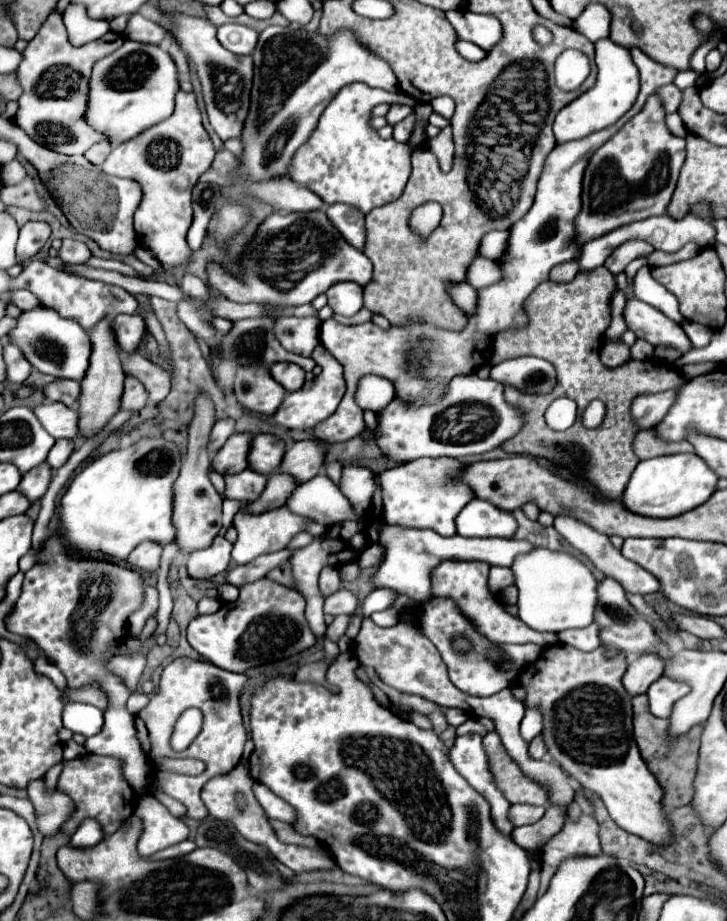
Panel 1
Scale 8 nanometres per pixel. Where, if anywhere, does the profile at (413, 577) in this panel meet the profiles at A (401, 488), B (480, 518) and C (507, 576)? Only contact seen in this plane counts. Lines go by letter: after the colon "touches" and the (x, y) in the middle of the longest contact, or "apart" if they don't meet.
A: touches (421, 528)
B: touches (484, 537)
C: touches (500, 566)

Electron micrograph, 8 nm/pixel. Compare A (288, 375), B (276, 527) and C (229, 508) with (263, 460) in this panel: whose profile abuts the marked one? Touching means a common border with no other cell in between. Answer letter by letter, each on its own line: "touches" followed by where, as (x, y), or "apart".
A: apart
B: apart
C: apart

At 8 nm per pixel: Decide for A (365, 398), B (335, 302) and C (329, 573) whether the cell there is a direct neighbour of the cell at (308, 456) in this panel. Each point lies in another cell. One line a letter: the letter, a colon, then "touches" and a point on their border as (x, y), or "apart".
A: apart
B: apart
C: apart

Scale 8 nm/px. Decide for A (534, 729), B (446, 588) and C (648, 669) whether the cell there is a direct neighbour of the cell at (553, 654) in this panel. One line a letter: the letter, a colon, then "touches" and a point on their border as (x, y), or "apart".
A: touches (540, 714)
B: touches (551, 645)
C: touches (622, 683)

